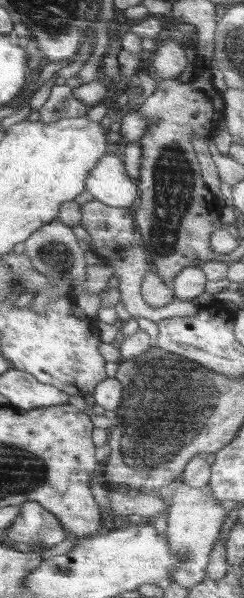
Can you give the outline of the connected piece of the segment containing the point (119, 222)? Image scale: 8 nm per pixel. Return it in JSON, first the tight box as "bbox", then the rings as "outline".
{"bbox":[79,198,200,322],"outline":[[[94,198],[92,201],[81,205],[82,219],[79,224],[94,239],[92,250],[103,260],[104,264],[114,267],[114,277],[118,277],[116,286],[120,291],[120,299],[124,303],[124,309],[134,317],[144,317],[146,320],[159,322],[164,316],[168,318],[192,316],[200,310],[191,300],[176,298],[168,308],[156,308],[146,303],[141,293],[142,277],[152,268],[146,261],[144,251],[138,247],[136,233],[134,233],[134,219],[126,207],[112,207]]]}

